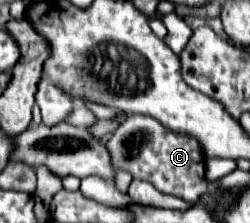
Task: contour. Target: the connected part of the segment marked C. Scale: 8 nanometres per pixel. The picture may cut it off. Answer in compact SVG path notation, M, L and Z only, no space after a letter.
M129 115L107 141L113 167L129 171L135 179L151 183L157 191L181 197L189 203L199 201L209 191L205 179L205 157L201 143L193 135L175 133L147 115Z

